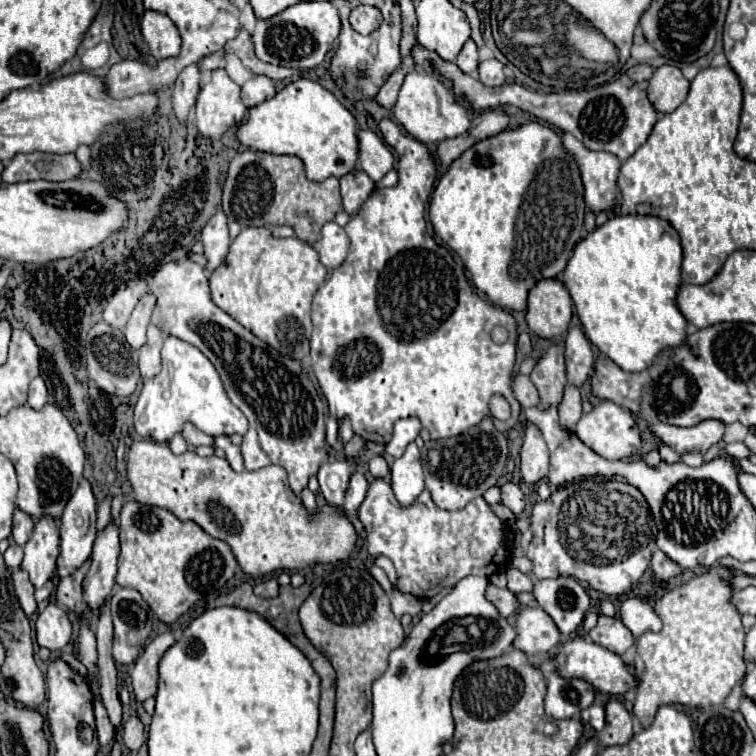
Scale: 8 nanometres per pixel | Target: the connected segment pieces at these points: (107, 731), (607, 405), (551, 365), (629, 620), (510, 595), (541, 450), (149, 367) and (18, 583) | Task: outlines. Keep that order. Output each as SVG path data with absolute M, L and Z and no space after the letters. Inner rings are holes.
M94 702L94 716L96 716L96 734L100 746L108 746L114 740L114 726L106 714L106 708L102 702Z
M600 400L588 414L582 414L578 428L576 428L576 436L588 448L592 448L596 454L600 454L606 460L630 458L640 448L640 434L638 434L638 426L634 422L632 414L610 400Z
M552 346L534 366L530 378L540 396L538 408L548 410L552 406L558 406L562 402L564 388L566 388L566 368L564 368L562 348Z
M628 598L620 606L620 618L636 640L646 630L658 632L662 628L662 622L654 612L654 598Z
M490 584L490 586L486 588L486 598L496 606L498 614L504 616L504 618L512 616L512 614L518 610L518 606L520 606L514 592L510 592L510 590L506 590L506 588L498 588L498 586L494 586L494 584Z
M528 422L524 428L524 442L520 448L520 474L526 484L536 484L548 474L548 448L542 432Z
M150 324L148 342L140 348L140 360L138 360L140 374L144 380L154 378L160 372L160 350L162 350L164 340L166 340L166 334L160 328L156 328L154 324Z
M14 570L12 572L12 582L14 582L14 592L18 596L18 602L24 610L24 614L32 616L36 612L36 600L34 600L34 586L30 584L26 572L24 570Z

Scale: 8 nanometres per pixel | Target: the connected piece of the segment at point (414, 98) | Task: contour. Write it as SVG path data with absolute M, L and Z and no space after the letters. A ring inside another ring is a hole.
M410 72L400 88L400 94L398 94L398 100L392 108L392 112L394 112L396 120L406 128L406 132L410 136L414 136L416 140L420 140L422 144L456 138L470 128L468 112L456 104L450 90L432 74Z

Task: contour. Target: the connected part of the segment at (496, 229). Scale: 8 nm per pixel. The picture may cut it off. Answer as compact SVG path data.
M538 120L524 122L522 126L518 126L514 130L504 130L498 136L486 138L486 140L474 144L472 148L468 148L458 160L454 160L450 170L446 170L446 174L442 176L442 180L438 182L438 186L436 186L436 190L434 190L432 198L430 198L430 208L428 208L428 216L430 216L430 222L432 222L435 234L438 234L460 256L460 260L464 262L466 270L472 274L474 286L480 292L484 292L494 306L500 306L500 308L504 308L508 312L526 312L528 292L542 278L558 278L564 272L564 268L566 268L566 264L568 264L568 260L570 260L570 256L574 252L574 246L582 238L580 234L582 234L584 214L586 214L586 204L584 204L584 188L582 188L582 178L580 178L580 172L578 172L578 164L568 152L564 152L558 132L554 132L550 126L546 126L546 124L538 122Z

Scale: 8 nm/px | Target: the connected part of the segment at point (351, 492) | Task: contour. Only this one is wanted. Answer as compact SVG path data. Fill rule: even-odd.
M354 472L350 476L350 484L346 490L346 498L344 498L344 510L358 510L358 506L362 504L362 500L366 498L366 490L368 490L368 482L364 478L364 474Z

